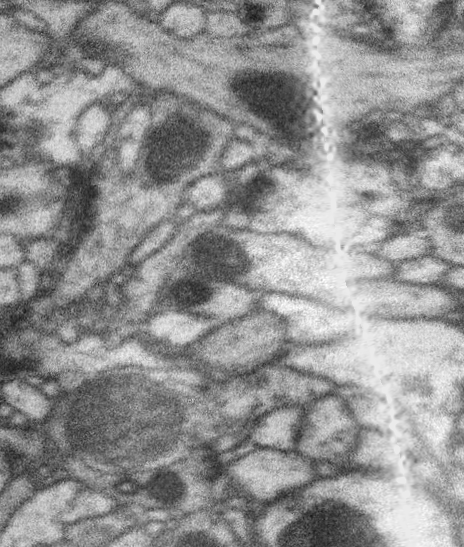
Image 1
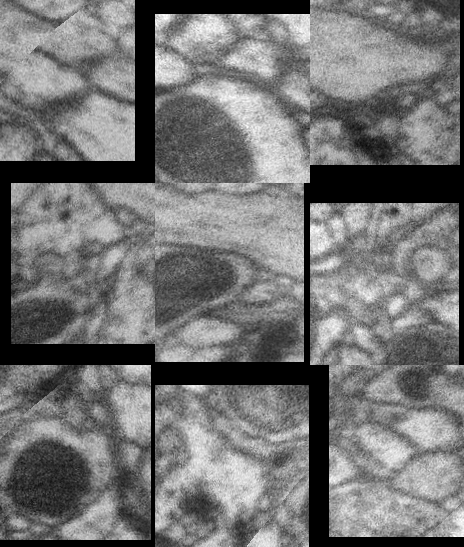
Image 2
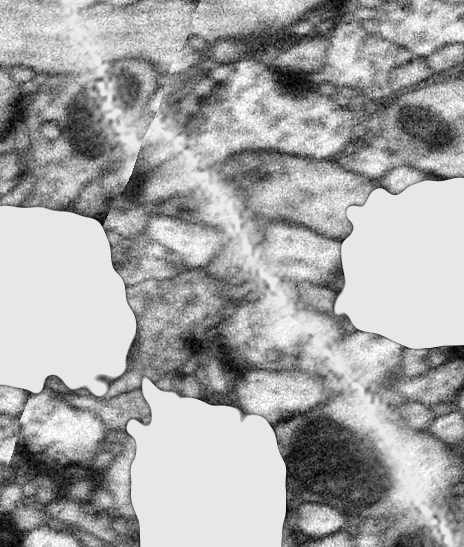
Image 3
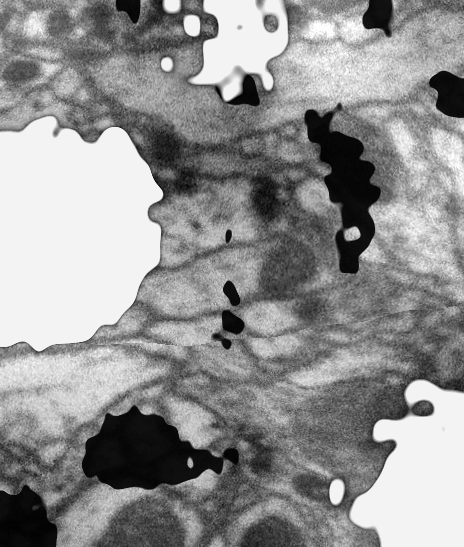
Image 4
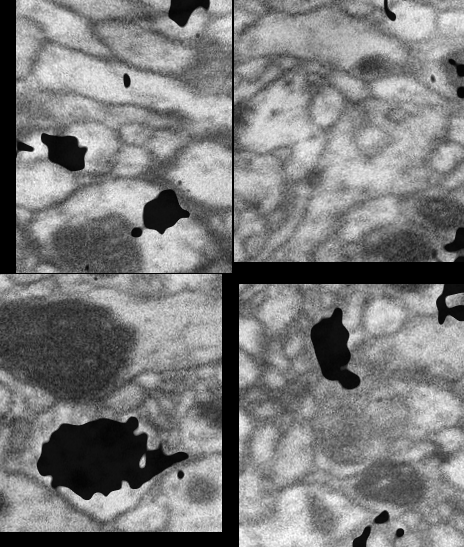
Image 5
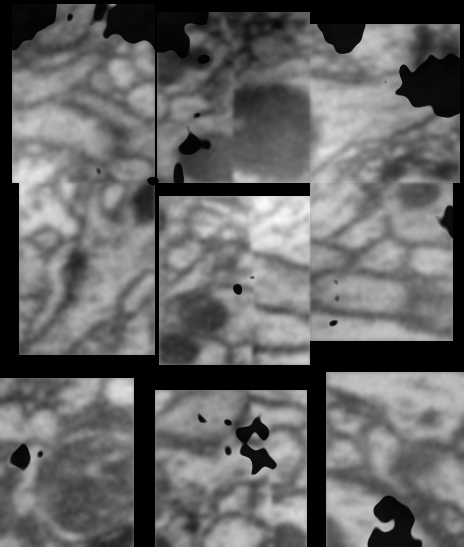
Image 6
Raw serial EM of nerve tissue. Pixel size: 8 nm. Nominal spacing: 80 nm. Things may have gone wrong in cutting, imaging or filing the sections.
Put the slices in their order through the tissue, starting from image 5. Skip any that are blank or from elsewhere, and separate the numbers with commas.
5, 6, 1, 4, 2, 3

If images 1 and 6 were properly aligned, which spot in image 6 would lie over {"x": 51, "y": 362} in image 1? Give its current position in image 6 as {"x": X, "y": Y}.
{"x": 10, "y": 428}

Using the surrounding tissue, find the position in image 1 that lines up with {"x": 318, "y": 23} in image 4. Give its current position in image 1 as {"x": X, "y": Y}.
{"x": 226, "y": 17}

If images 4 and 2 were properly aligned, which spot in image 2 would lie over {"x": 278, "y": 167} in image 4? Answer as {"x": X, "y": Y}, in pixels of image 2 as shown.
{"x": 268, "y": 310}

